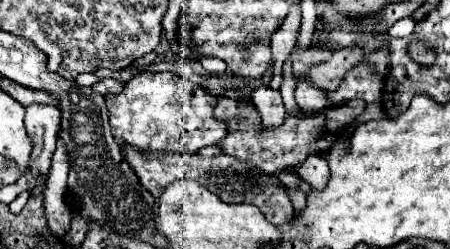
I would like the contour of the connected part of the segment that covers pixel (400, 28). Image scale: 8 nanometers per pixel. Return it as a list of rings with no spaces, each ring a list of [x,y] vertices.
[[[412,16],[397,21],[388,31],[391,37],[408,36],[415,28],[416,23]]]

